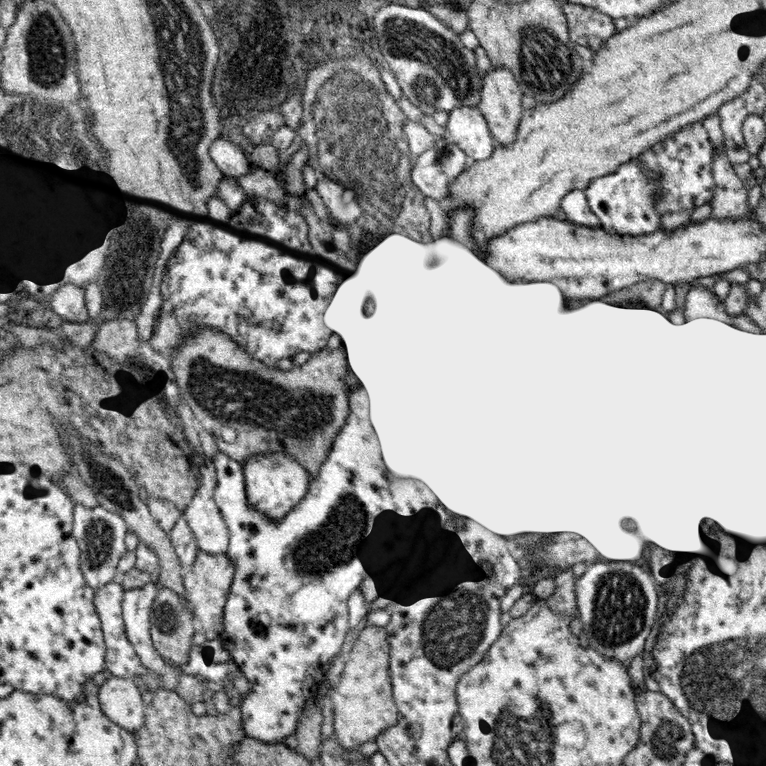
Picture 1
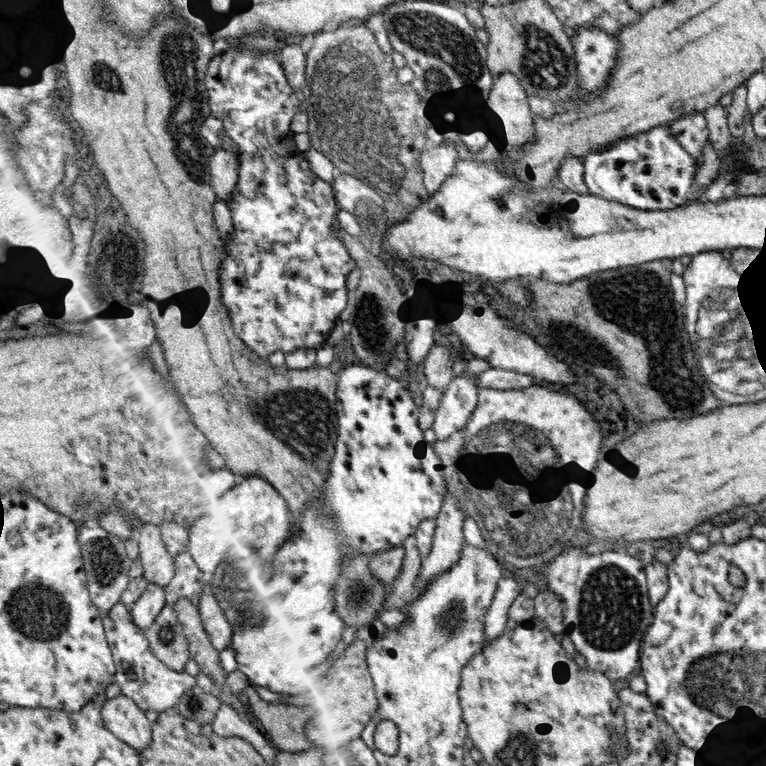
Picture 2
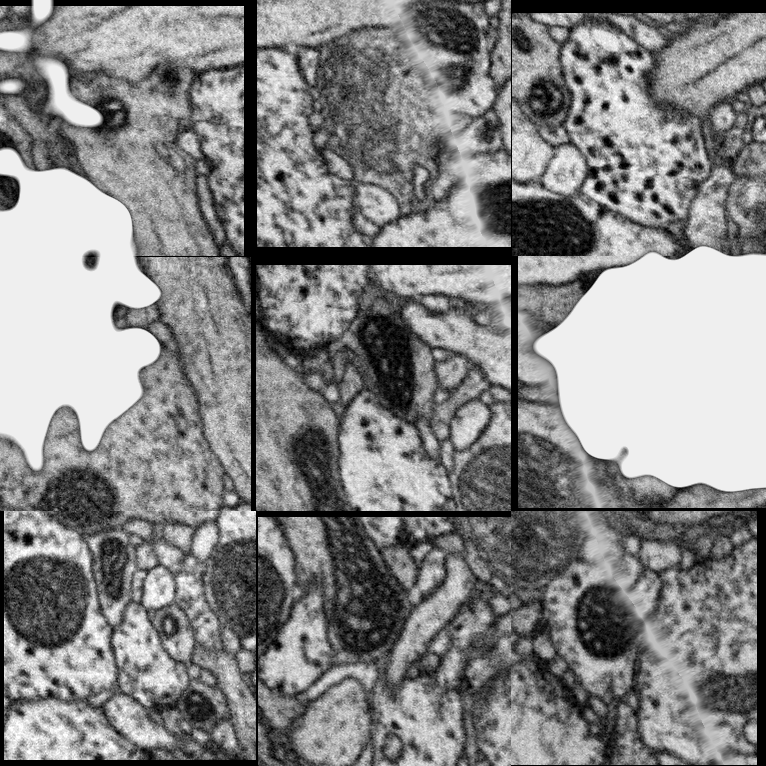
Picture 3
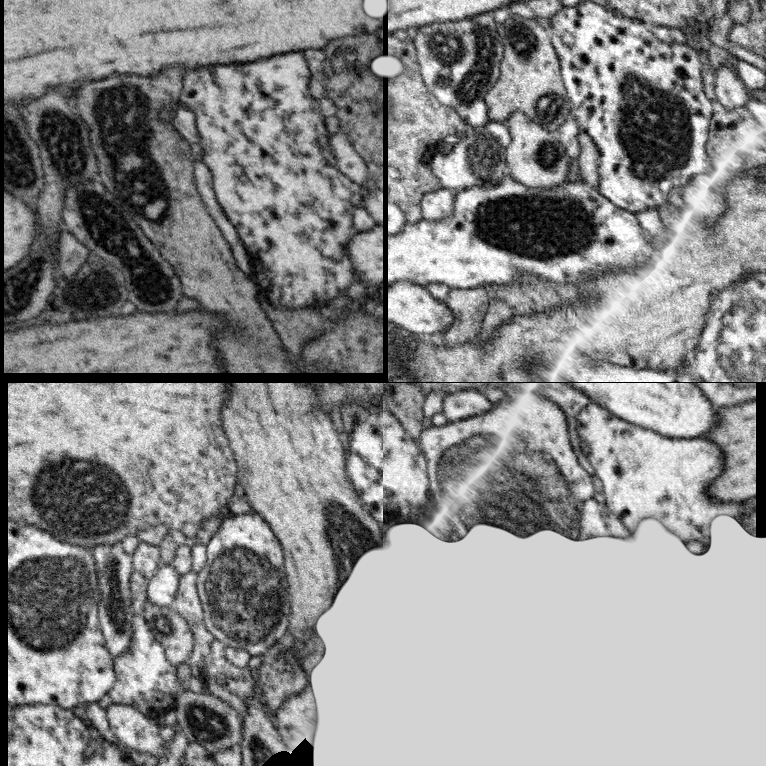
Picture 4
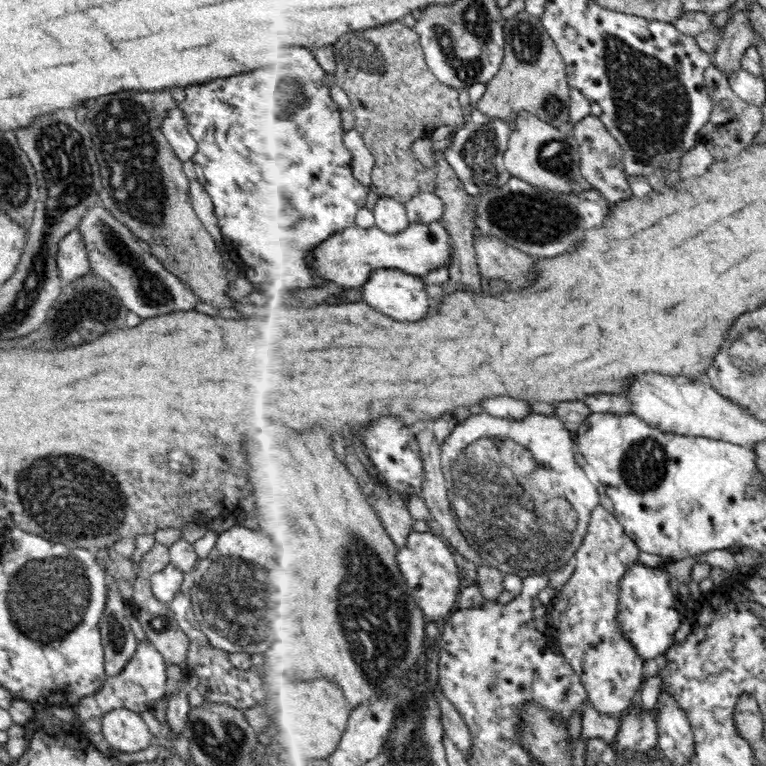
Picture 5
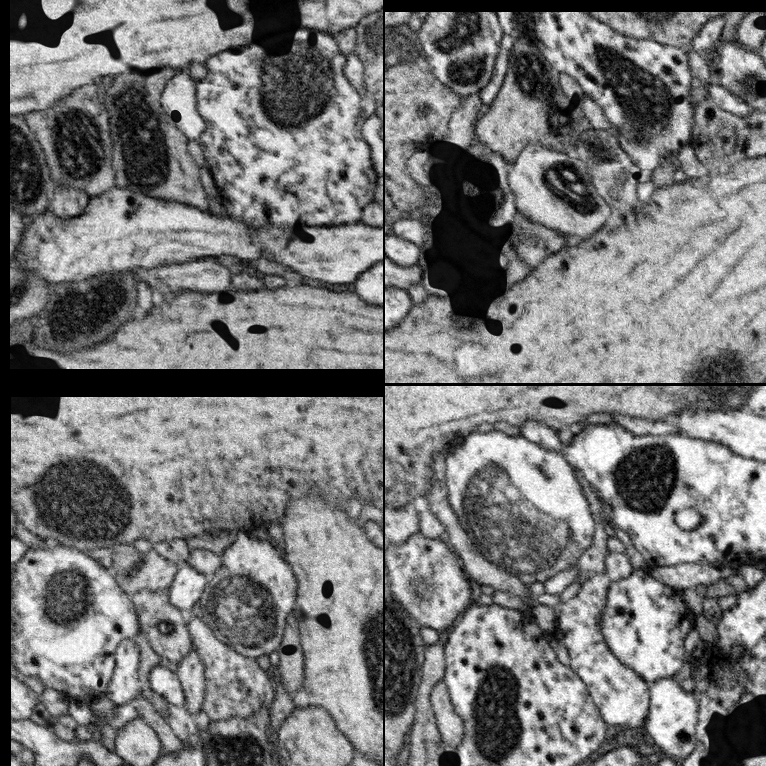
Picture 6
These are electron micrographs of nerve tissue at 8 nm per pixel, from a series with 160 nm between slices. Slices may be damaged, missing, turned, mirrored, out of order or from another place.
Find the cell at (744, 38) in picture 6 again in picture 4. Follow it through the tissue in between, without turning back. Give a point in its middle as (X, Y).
(730, 92)

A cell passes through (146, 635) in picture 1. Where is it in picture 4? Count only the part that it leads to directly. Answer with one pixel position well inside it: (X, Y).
(163, 588)

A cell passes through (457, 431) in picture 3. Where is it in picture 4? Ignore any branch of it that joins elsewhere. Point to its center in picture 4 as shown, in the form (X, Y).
(466, 403)

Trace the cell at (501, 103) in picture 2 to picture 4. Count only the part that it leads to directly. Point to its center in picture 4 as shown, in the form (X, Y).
(534, 159)

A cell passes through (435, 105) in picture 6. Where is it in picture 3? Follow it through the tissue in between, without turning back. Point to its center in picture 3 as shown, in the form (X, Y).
(378, 116)

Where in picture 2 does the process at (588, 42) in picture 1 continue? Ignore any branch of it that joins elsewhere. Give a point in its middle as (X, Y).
(604, 4)

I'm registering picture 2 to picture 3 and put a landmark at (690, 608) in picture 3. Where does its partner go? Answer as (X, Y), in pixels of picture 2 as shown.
(699, 608)

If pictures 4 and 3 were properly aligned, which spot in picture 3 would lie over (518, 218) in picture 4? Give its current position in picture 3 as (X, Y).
(516, 222)

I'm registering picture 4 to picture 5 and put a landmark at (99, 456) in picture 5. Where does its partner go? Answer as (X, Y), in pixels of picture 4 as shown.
(103, 454)

